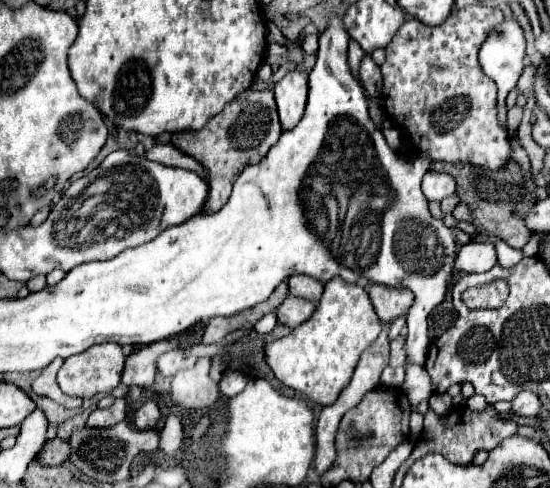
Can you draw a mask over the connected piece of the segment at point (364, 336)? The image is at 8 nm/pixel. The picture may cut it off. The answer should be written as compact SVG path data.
M334 277L324 285L322 299L310 319L292 329L290 335L272 341L266 347L266 361L282 385L296 389L312 403L332 405L340 391L350 383L362 351L376 341L380 331L382 321L378 319L366 289Z

